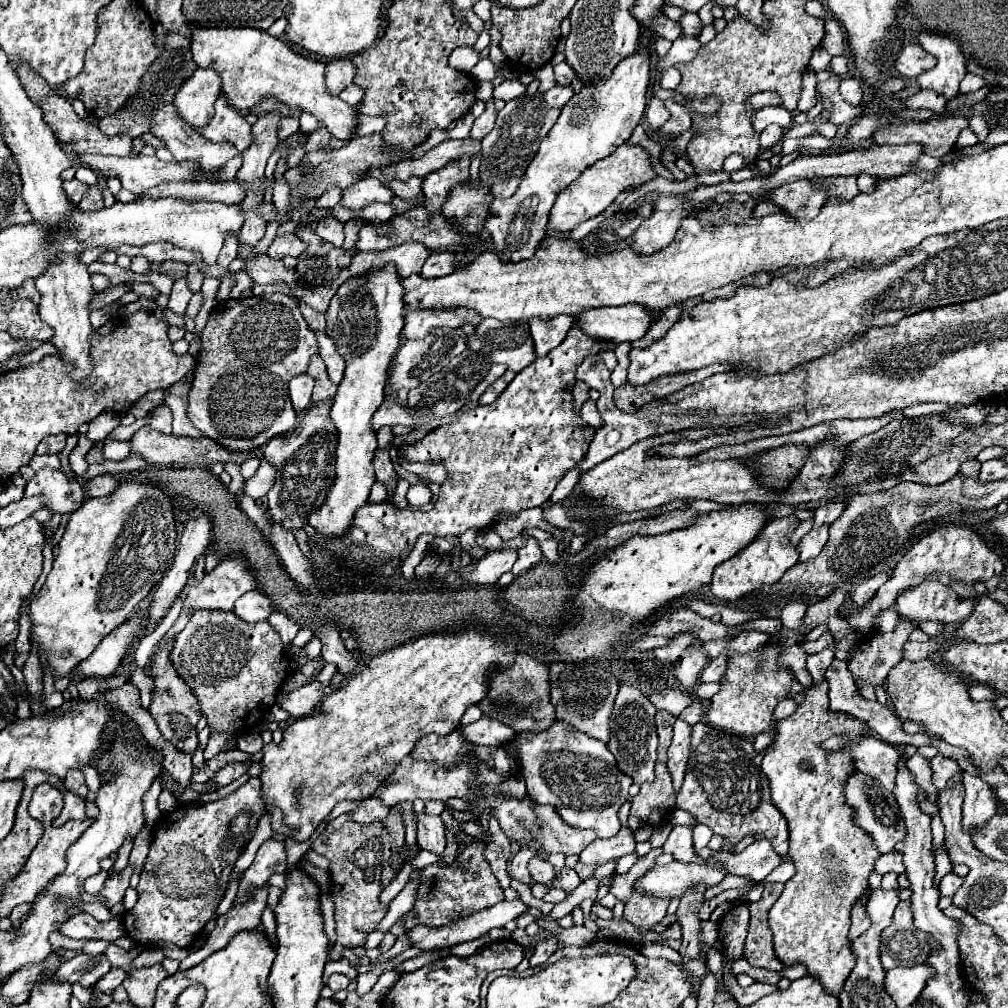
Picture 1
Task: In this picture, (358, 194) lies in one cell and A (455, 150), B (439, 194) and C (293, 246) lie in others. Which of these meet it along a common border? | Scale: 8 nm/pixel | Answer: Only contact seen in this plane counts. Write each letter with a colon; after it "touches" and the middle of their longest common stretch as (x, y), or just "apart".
A: touches (379, 180)
B: apart
C: apart

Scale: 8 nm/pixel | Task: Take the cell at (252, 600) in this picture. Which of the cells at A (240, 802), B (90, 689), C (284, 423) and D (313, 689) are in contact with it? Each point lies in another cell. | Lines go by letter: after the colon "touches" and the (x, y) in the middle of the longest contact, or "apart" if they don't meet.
A: apart
B: apart
C: apart
D: apart

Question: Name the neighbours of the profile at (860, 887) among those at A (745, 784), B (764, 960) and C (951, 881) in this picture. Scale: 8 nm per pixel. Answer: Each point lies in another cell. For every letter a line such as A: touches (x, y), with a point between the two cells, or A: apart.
A: touches (774, 805)
B: touches (771, 928)
C: apart

